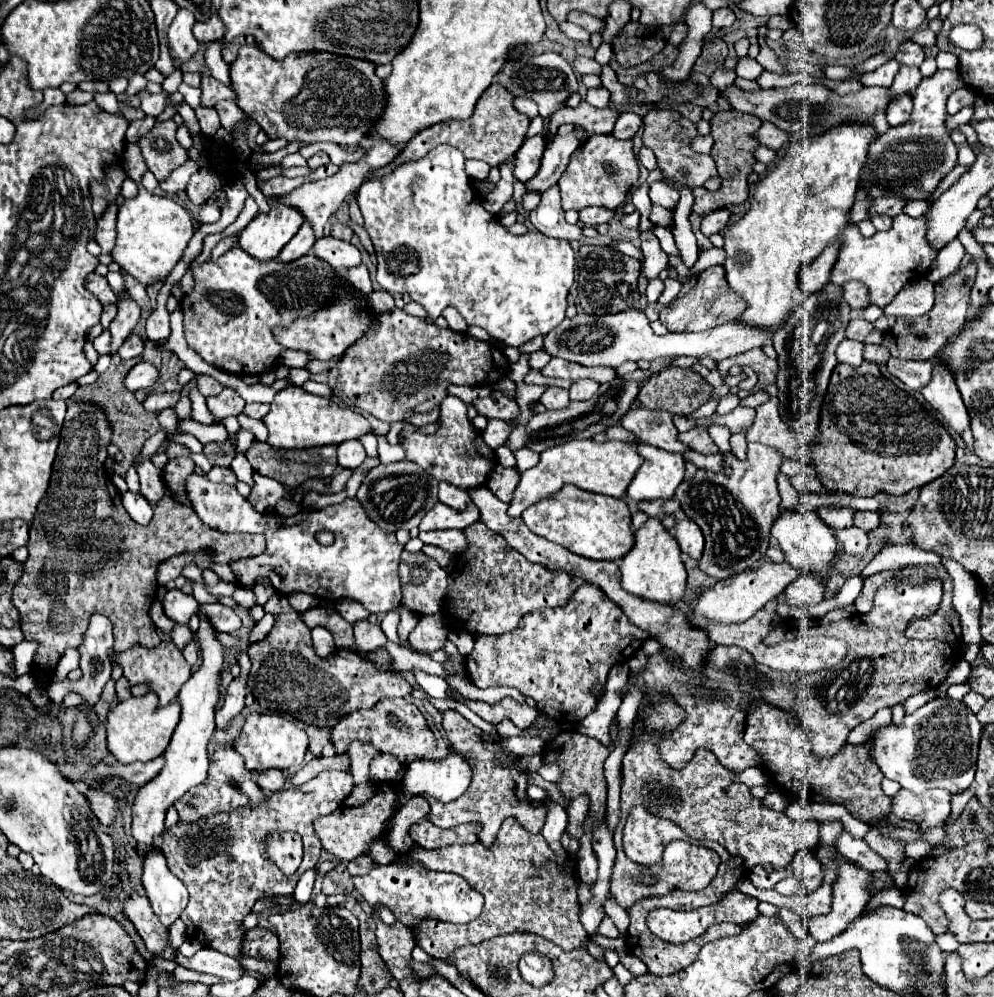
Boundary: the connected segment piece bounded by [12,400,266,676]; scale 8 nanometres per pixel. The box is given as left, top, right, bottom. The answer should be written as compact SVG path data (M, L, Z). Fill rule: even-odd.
M70 400L68 412L64 420L64 428L60 434L58 456L54 460L54 472L50 480L50 488L38 506L38 514L30 526L30 556L24 564L24 576L18 580L12 592L12 600L22 618L22 634L26 640L40 642L34 654L34 666L40 674L50 676L62 658L64 650L78 648L82 636L88 628L88 620L94 612L108 616L114 622L116 632L116 652L126 650L132 644L142 644L146 648L154 648L160 644L158 628L150 618L152 598L156 594L158 582L156 572L158 566L174 554L196 552L200 548L210 548L216 552L216 562L232 562L246 556L262 554L266 548L262 534L222 534L218 530L206 528L196 512L188 504L178 504L170 492L158 502L150 524L140 526L130 520L128 512L122 506L120 492L110 482L110 476L104 468L108 458L106 448L112 442L112 424L102 406L84 400Z

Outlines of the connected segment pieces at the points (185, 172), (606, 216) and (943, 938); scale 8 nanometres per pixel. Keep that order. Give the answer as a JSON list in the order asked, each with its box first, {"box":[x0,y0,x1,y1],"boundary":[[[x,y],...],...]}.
[{"box":[160,160,200,194],"boundary":[[[188,160],[186,164],[182,164],[182,168],[176,168],[168,180],[160,182],[160,188],[166,192],[166,194],[176,194],[178,190],[184,190],[190,176],[196,174],[200,170],[200,160]]]},{"box":[580,208,616,228],"boundary":[[[584,208],[584,210],[580,210],[580,220],[586,226],[594,226],[594,228],[602,222],[610,222],[612,218],[616,218],[616,210],[610,210],[610,208]]]},{"box":[936,932,959,952],"boundary":[[[950,932],[936,935],[936,942],[943,952],[954,952],[958,949],[959,943]]]}]

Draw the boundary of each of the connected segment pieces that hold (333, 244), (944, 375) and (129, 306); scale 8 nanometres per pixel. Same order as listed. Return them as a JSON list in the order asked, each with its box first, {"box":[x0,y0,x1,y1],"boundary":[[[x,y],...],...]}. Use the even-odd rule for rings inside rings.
[{"box":[312,236,362,270],"boundary":[[[334,236],[318,238],[312,246],[312,254],[328,260],[336,270],[346,270],[346,268],[354,268],[354,266],[362,264],[360,250],[356,246],[352,246],[350,242],[338,240]]]},{"box":[920,364,970,434],"boundary":[[[942,364],[934,366],[932,380],[920,392],[928,400],[928,404],[944,416],[944,420],[950,424],[952,430],[962,434],[964,430],[970,428],[968,410],[962,402],[962,396],[954,384],[950,370],[946,370]]]},{"box":[108,290,140,354],"boundary":[[[124,290],[124,296],[118,298],[118,314],[108,326],[108,330],[112,334],[112,350],[110,350],[110,354],[114,354],[120,348],[120,344],[126,340],[126,336],[132,334],[138,320],[140,320],[140,306]]]}]

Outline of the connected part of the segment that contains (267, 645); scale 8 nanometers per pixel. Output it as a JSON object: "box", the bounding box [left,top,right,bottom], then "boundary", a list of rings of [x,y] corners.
{"box":[248,600,412,728],"boundary":[[[268,600],[264,604],[264,610],[274,612],[278,616],[278,622],[274,624],[274,628],[270,630],[266,640],[250,644],[250,648],[248,648],[248,656],[252,662],[252,668],[248,674],[248,688],[254,694],[256,702],[262,708],[266,708],[268,712],[292,716],[304,724],[312,724],[318,728],[334,728],[342,720],[342,716],[346,716],[354,710],[360,710],[360,708],[368,710],[382,698],[410,697],[412,686],[399,673],[384,674],[384,672],[380,672],[372,662],[362,658],[354,650],[340,648],[340,650],[334,650],[330,656],[320,658],[314,652],[310,628],[304,626],[304,622],[298,622],[298,618],[294,618],[294,622],[280,622],[280,612],[294,612],[292,608],[286,606],[286,602]]]}

